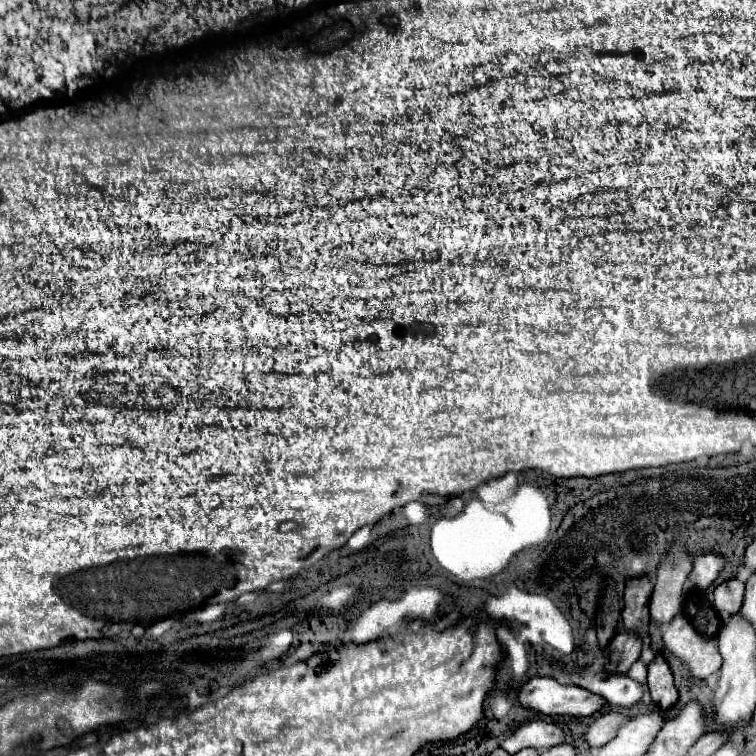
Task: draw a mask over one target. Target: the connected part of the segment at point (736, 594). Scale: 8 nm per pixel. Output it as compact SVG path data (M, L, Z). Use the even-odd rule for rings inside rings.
M735 577L735 579L723 581L721 585L715 587L713 605L719 611L719 615L723 619L727 619L729 615L739 613L741 603L743 603L743 595L745 595L745 583Z

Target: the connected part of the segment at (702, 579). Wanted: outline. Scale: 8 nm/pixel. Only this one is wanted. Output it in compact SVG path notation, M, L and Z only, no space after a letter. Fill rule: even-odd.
M701 553L701 555L695 555L693 571L691 571L691 583L697 589L707 589L717 579L719 571L723 569L723 565L725 565L725 561L717 553Z

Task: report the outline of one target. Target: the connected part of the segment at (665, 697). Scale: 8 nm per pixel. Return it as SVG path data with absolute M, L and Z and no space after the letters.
M659 653L649 665L647 665L647 685L651 691L651 699L653 703L667 711L671 705L677 703L677 689L673 685L673 675L669 669L669 663L663 659L663 655Z

